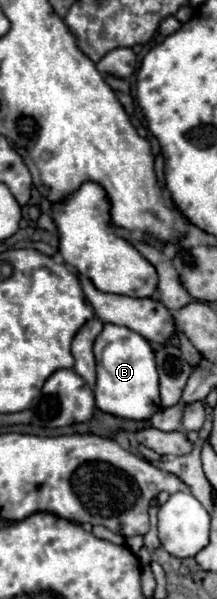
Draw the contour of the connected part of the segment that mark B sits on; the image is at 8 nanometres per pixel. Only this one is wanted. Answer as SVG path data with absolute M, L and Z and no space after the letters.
M104 324L104 330L94 344L96 356L96 406L102 412L130 418L130 420L150 420L160 410L160 392L158 392L158 370L156 356L148 340L130 328Z

